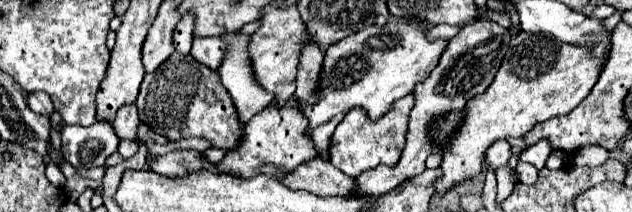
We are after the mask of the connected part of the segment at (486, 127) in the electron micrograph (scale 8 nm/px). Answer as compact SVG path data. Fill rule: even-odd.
M520 32L512 36L510 48L496 72L494 82L466 104L462 128L450 138L442 156L442 178L436 192L446 192L454 184L480 174L486 148L498 138L520 138L536 122L570 114L592 90L608 56L592 56L590 48L564 44L550 34ZM514 72L534 72L534 78L520 78Z

